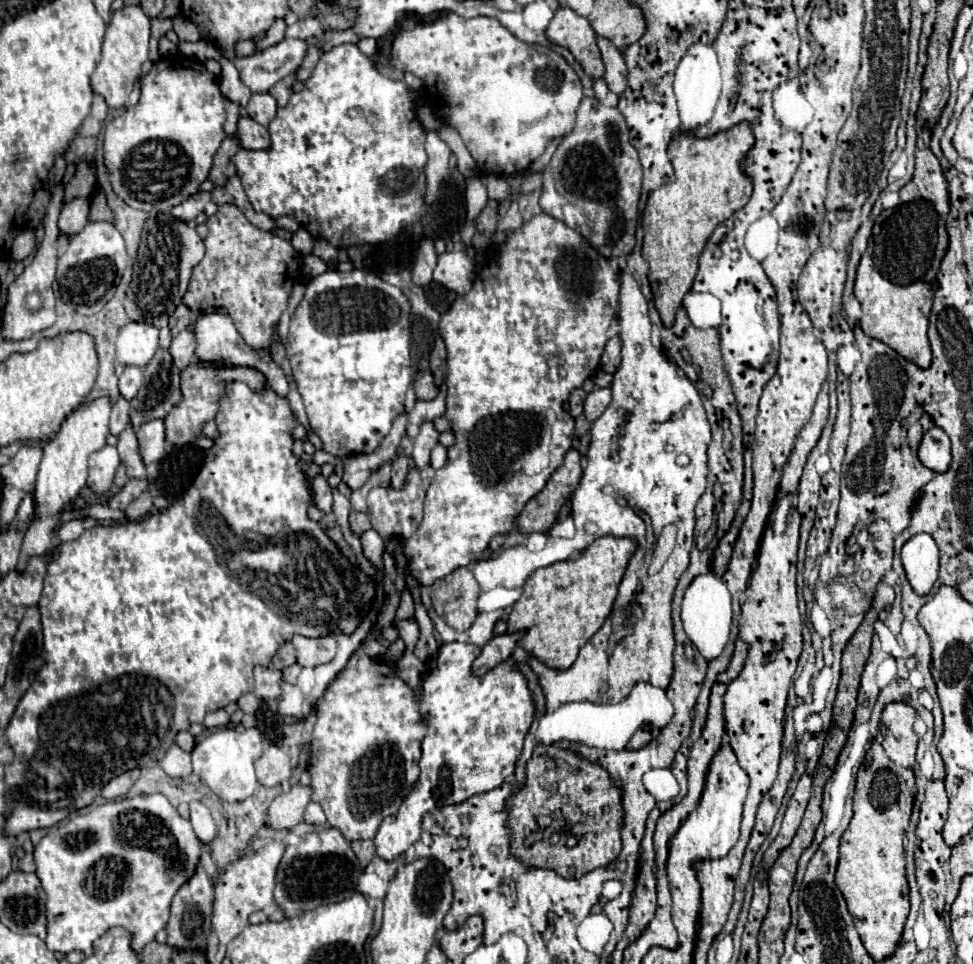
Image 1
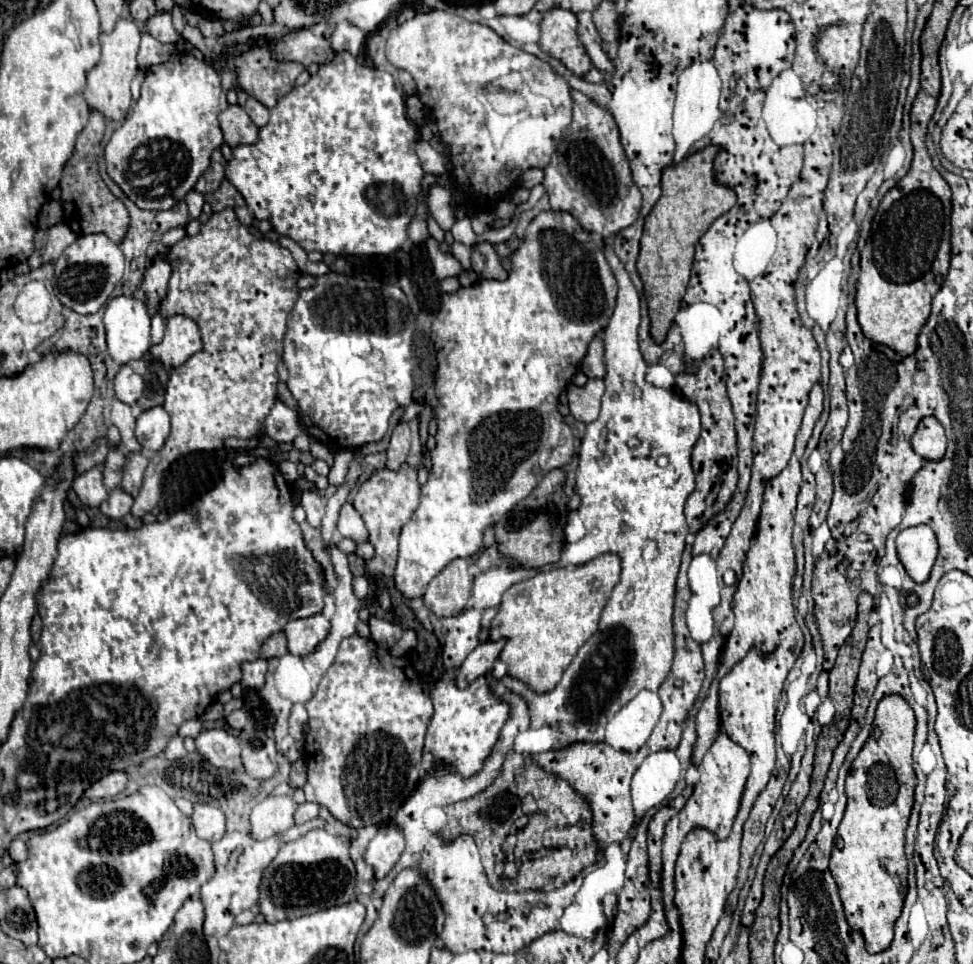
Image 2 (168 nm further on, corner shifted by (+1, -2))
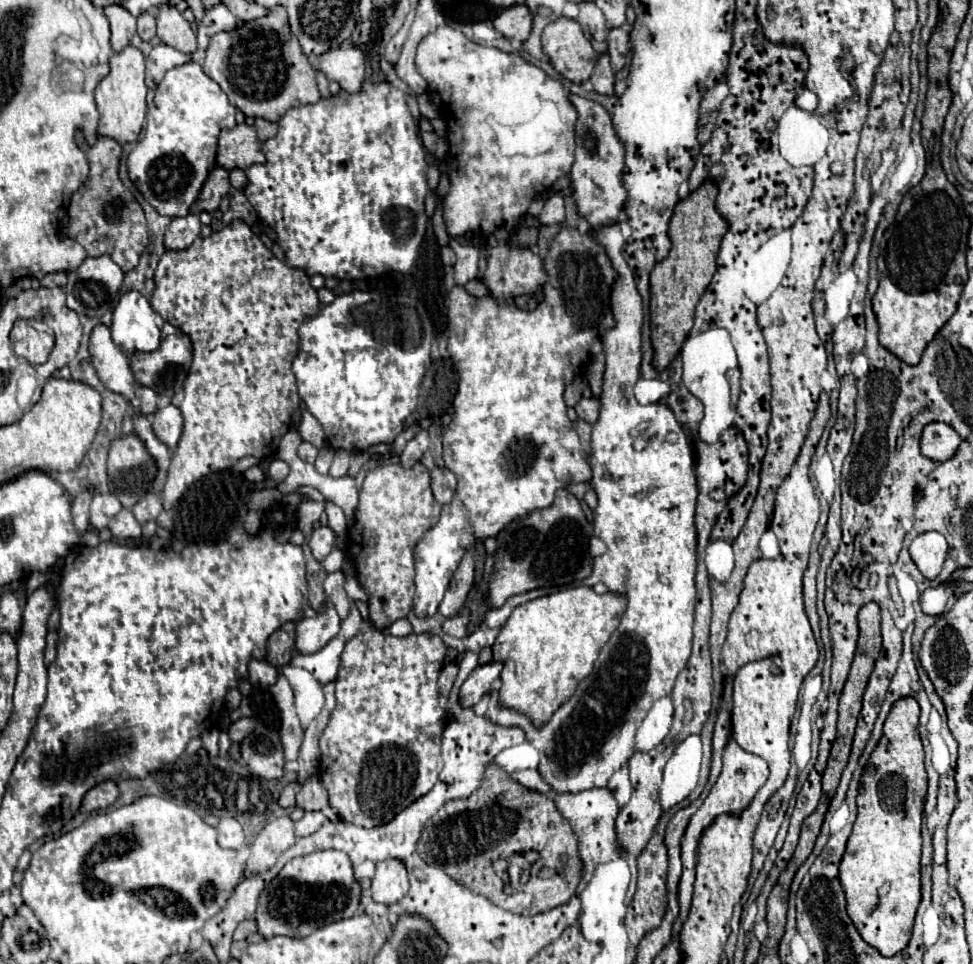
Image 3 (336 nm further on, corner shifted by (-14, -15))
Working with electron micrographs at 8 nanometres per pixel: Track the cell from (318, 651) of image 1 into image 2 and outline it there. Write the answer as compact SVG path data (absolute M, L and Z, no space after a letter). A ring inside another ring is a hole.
M323 614L305 620L293 620L285 626L289 652L297 656L311 654L327 638L327 634L329 634L329 620Z

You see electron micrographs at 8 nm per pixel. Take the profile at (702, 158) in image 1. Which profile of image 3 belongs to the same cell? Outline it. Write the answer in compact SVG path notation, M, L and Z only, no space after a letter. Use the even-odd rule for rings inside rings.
M708 181L676 205L668 229L668 237L672 243L670 253L664 261L656 263L650 273L650 339L654 347L652 365L656 367L656 371L664 371L680 353L680 347L694 323L694 309L702 293L710 285L712 275L716 273L720 239L728 231L728 223L716 213L714 207L716 195L718 187Z

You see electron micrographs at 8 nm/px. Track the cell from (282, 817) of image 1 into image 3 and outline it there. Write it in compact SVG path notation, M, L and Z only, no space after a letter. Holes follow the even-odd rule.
M290 817L268 821L250 845L250 857L244 867L244 877L268 871L276 863L276 859L294 843L294 821Z

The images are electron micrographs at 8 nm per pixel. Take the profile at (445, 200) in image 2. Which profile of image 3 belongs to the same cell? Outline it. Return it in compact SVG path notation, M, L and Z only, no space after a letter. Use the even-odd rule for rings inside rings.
M448 25L438 27L420 41L416 69L428 81L428 95L448 129L450 151L446 157L446 173L450 177L450 191L444 207L448 233L456 237L464 235L464 231L472 231L486 237L486 243L480 249L482 257L488 261L482 283L488 287L492 299L514 303L520 295L534 295L534 291L548 281L548 273L544 271L540 255L510 243L510 231L526 213L532 199L552 187L552 183L566 175L574 163L576 109L568 99L568 91L560 81L524 59L468 41L460 31Z

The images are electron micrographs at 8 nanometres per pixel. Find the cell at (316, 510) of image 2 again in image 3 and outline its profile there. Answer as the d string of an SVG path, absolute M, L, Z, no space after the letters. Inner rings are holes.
M318 527L312 531L310 539L308 539L308 545L312 549L312 555L316 561L324 561L326 555L332 551L334 547L334 539L336 539L336 533L330 529L330 527Z

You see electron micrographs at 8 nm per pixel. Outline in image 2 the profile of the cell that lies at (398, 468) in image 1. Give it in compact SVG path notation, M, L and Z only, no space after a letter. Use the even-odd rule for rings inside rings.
M399 422L391 434L391 442L387 448L387 468L389 470L399 470L401 464L405 464L405 458L409 454L409 440L411 440L409 424Z

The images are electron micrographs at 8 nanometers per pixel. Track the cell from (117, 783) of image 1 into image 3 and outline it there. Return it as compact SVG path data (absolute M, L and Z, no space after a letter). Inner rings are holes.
M102 781L96 787L92 787L80 805L80 811L98 811L98 809L106 809L108 805L112 805L118 799L118 787L114 781Z

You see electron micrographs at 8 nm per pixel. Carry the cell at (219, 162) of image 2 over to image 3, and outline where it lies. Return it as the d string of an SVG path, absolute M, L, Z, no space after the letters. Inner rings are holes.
M214 167L208 175L208 179L204 181L204 187L200 189L200 195L196 199L196 203L192 203L190 211L192 213L202 213L202 211L216 211L220 207L222 197L230 191L230 179L228 179L228 171L222 167Z

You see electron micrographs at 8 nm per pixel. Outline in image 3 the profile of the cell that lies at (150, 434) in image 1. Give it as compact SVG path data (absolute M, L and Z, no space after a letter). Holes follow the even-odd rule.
M172 403L166 407L160 407L154 413L152 427L154 427L160 441L164 441L170 449L176 449L178 439L182 435L182 413L180 413L180 409Z

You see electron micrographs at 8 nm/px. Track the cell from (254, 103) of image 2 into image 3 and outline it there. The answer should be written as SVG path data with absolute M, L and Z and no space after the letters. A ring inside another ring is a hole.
M256 119L254 129L256 129L258 139L260 139L260 141L266 141L266 139L270 139L272 135L276 135L278 125L276 125L276 123L272 123L272 121L266 121L266 119Z

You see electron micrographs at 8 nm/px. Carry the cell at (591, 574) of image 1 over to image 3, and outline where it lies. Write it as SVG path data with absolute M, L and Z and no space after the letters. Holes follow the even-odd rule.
M576 587L576 589L564 589L528 603L518 605L506 625L500 629L494 645L492 645L492 659L500 661L504 665L500 679L500 705L520 711L528 719L532 719L534 727L542 727L548 723L552 713L564 705L576 691L576 685L590 675L594 661L598 659L600 649L606 645L610 635L616 631L622 613L626 609L626 597L616 593L598 595L592 587Z

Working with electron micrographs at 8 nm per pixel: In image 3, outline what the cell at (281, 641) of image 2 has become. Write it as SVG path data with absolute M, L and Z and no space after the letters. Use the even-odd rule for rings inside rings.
M288 621L268 637L266 661L274 667L282 667L290 661L292 649L294 649L294 623Z

